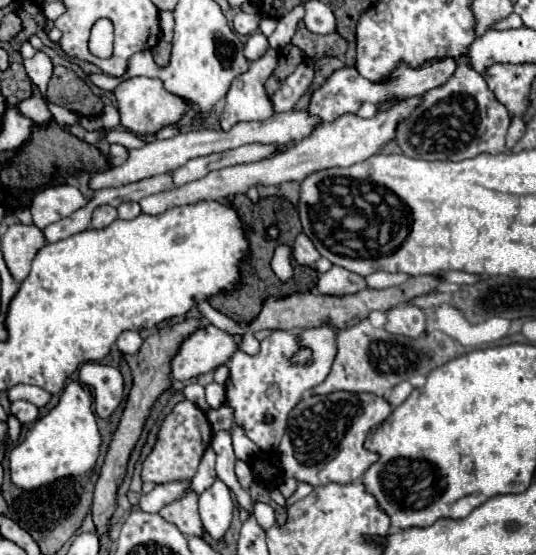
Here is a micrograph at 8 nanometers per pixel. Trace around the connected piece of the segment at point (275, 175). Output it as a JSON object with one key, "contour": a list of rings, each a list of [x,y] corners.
{"contour":[[[407,98],[401,104],[393,106],[389,112],[379,112],[377,116],[373,116],[369,120],[363,120],[357,114],[339,116],[333,122],[321,124],[309,138],[291,144],[289,150],[285,150],[283,154],[277,154],[269,160],[259,160],[253,164],[239,164],[239,166],[213,170],[205,178],[189,182],[181,188],[173,188],[173,190],[165,190],[165,192],[147,196],[139,202],[139,206],[145,214],[155,216],[155,214],[165,212],[169,206],[185,206],[185,204],[195,204],[199,200],[225,200],[225,196],[245,194],[249,188],[259,186],[259,184],[271,186],[271,184],[281,184],[285,180],[301,182],[305,176],[309,176],[317,170],[325,170],[331,166],[353,166],[369,156],[377,154],[389,140],[395,140],[395,128],[399,124],[399,120],[409,116],[419,102],[421,102],[421,98]]]}

